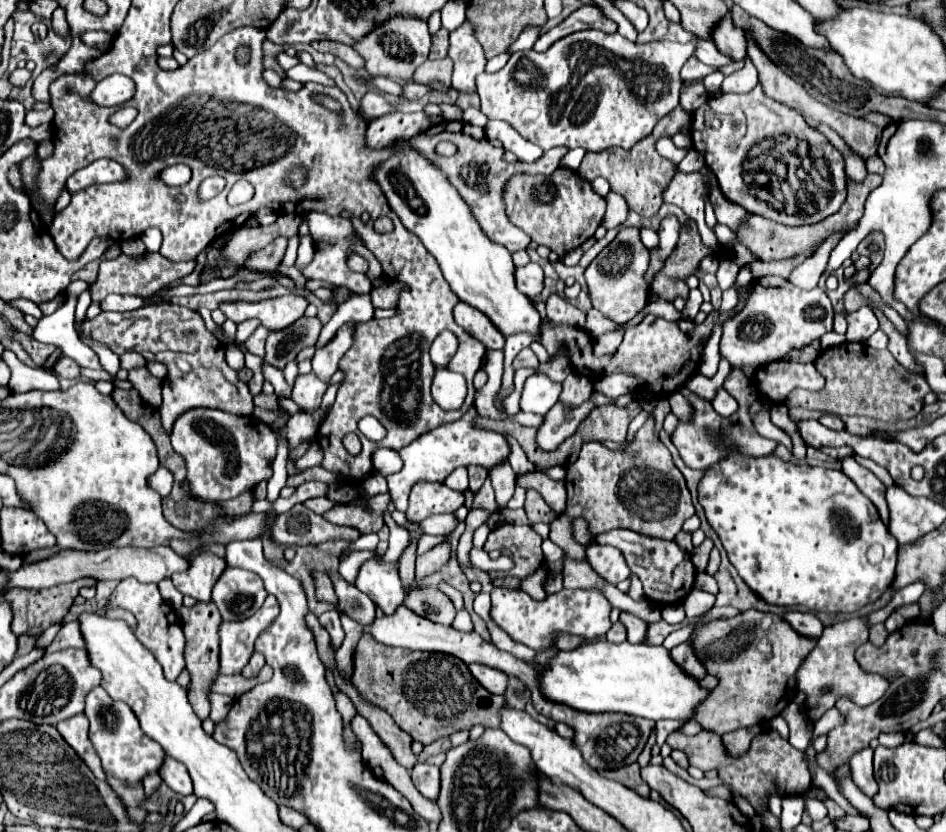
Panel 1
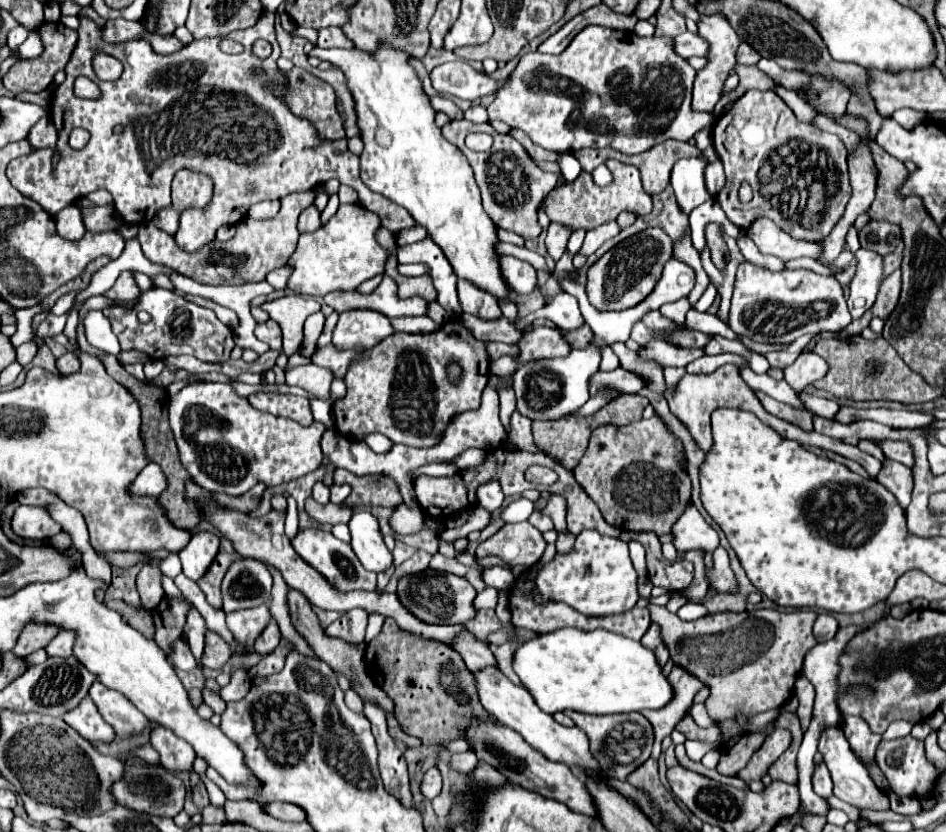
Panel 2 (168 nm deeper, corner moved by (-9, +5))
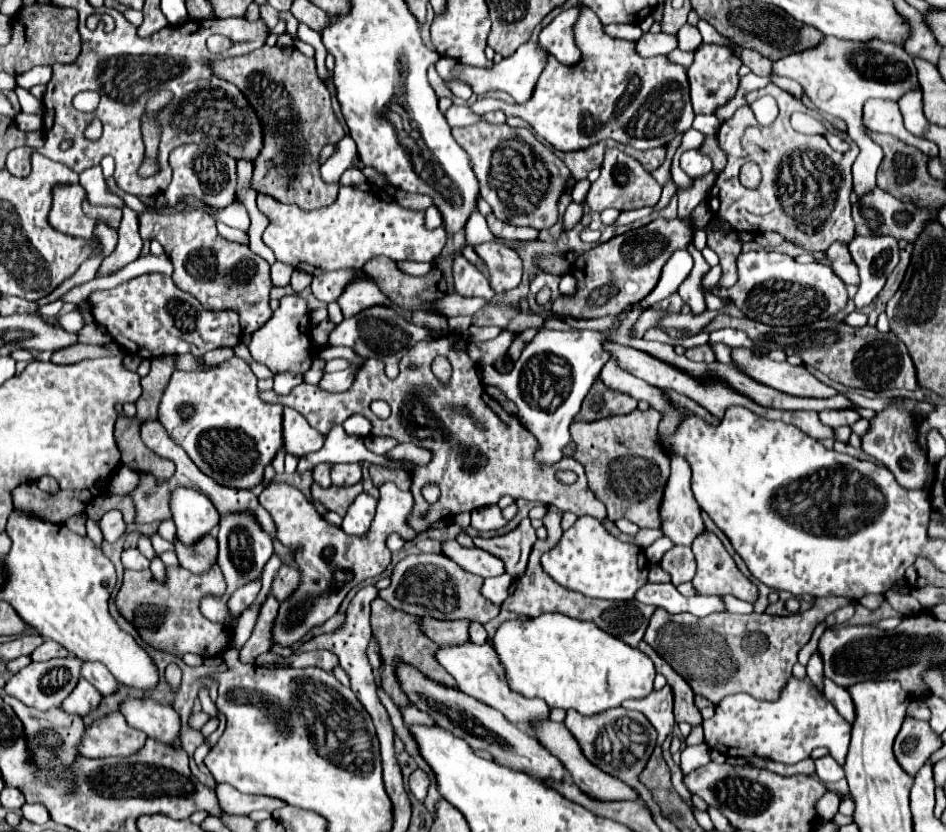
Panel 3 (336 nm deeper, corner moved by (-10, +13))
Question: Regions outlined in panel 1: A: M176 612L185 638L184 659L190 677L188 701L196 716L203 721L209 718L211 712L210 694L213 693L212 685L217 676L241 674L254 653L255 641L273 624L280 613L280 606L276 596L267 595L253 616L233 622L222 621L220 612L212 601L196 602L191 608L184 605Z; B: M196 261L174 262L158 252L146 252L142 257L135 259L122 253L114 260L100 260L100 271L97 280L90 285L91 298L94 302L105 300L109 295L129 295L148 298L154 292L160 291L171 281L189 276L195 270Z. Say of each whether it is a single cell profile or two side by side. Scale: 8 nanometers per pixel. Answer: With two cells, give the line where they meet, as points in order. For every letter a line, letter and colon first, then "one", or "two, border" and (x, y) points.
A: two, border (222, 621), (217, 629), (219, 639), (218, 672), (220, 674)
B: one

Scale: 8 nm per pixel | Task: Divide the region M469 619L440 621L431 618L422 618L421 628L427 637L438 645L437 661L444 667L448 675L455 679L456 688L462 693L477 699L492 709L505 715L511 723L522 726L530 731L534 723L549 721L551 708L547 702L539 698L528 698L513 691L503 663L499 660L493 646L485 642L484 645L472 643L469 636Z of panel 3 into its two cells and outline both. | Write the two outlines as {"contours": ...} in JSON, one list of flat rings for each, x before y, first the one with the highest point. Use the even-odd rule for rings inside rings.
{"contours":[[[422,618,421,628,439,648,456,647,470,641,469,624,469,619,440,621]],[[469,641,456,647,441,647,436,656,437,661,444,667,448,675,455,679,456,688,459,691,489,705,492,709,496,709,505,715,507,720,511,720,511,723,530,731,530,727,534,723,550,720,551,708,547,702,539,698,524,697,518,691,511,689,503,663,499,660,495,648,487,642,484,645,479,645]]]}

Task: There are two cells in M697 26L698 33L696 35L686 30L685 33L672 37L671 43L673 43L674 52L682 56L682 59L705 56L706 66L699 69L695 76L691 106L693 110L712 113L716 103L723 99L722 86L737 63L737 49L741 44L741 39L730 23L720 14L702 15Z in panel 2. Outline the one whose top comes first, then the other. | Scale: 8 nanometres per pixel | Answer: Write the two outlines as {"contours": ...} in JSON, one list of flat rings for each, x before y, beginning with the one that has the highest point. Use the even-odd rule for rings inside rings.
{"contours":[[[720,14,702,15,697,26,697,34,708,42,708,51,705,56,706,66,703,69,699,69,695,76,691,106,693,110,712,113,716,103,723,99,722,86,737,63,737,49,741,44,741,39,730,23]],[[688,30,672,37,671,43,673,43,674,52,682,56,682,59,689,59,694,56,704,57,708,51,708,42,702,39,700,35,694,35]]]}

